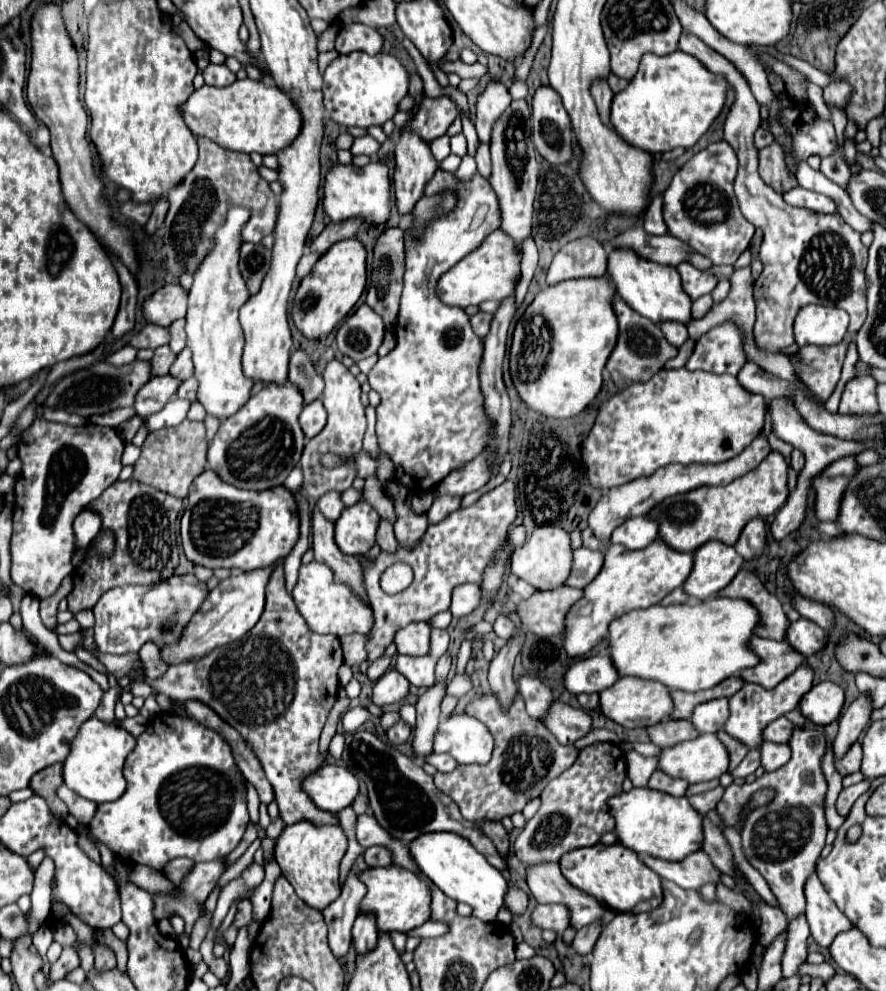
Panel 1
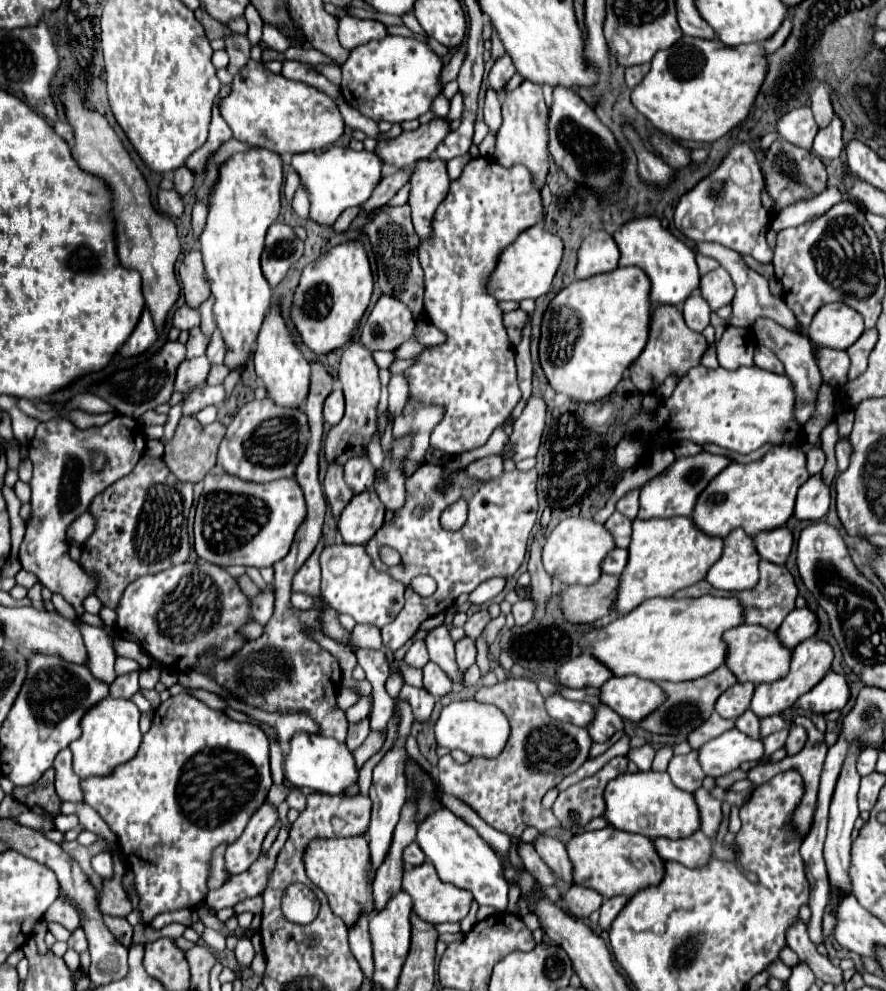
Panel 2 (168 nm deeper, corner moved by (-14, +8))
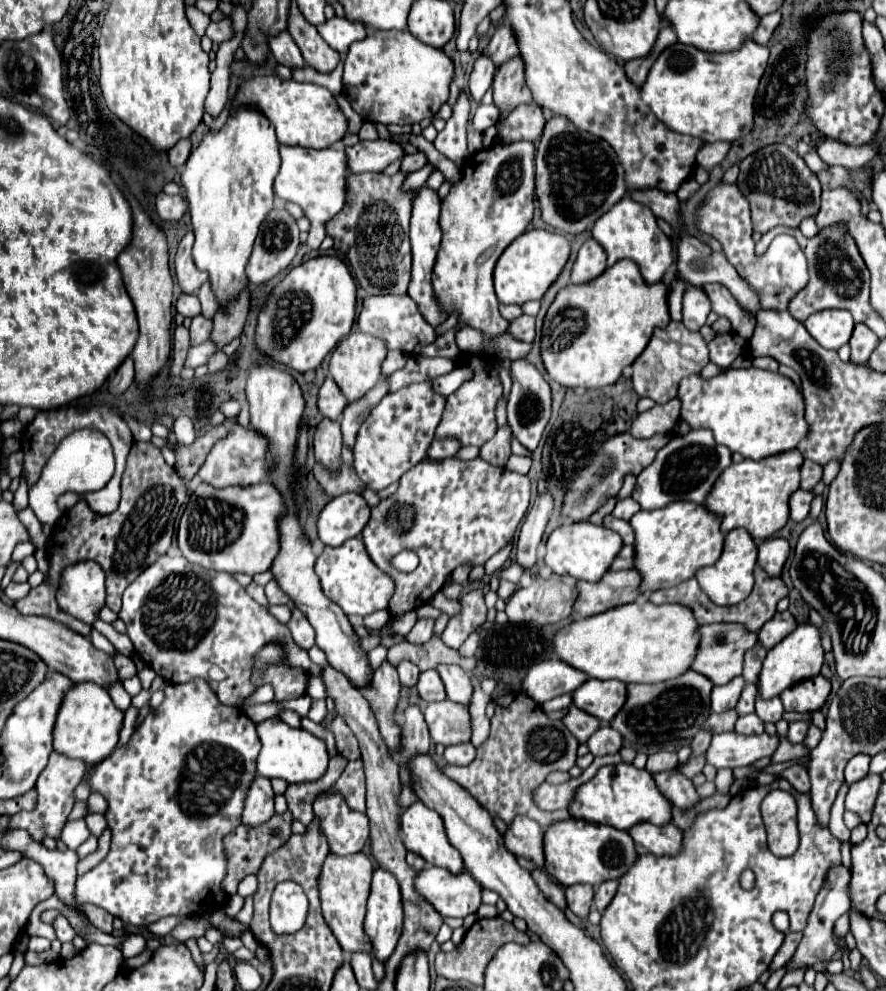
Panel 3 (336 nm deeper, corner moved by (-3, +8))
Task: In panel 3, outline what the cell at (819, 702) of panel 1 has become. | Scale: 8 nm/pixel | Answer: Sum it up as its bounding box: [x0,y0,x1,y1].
[781,675,831,713]

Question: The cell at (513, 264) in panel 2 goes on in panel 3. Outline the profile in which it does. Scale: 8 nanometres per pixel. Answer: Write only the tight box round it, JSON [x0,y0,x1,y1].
[495,229,569,305]

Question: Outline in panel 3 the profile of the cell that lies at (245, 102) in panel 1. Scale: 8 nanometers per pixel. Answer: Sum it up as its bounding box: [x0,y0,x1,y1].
[229,75,347,149]

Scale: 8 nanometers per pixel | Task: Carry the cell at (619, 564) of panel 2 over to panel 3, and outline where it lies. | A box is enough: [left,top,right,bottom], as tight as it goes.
[611,545,633,571]

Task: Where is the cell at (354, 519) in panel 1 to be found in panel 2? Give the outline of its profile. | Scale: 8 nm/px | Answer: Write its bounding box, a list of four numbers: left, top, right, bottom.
[338,491,384,545]

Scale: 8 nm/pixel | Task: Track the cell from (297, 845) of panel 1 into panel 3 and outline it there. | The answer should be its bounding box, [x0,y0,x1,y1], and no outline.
[317,853,373,953]

